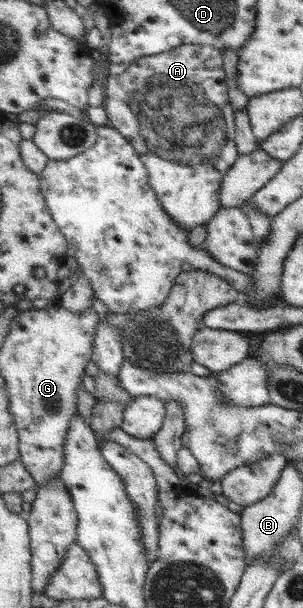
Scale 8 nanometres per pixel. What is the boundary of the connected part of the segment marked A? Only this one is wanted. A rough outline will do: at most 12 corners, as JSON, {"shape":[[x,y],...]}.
{"shape":[[186,44],[107,74],[184,230],[222,208],[240,155],[223,51]]}

